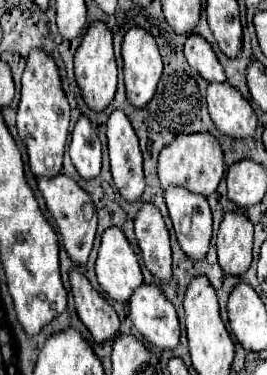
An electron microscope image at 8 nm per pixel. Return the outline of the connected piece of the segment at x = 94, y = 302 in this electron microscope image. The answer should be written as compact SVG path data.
M80 267L70 269L70 285L76 301L76 311L86 329L92 333L92 337L102 343L108 337L114 337L118 333L120 321L112 307L112 303L102 297L86 279L86 275L80 271Z

